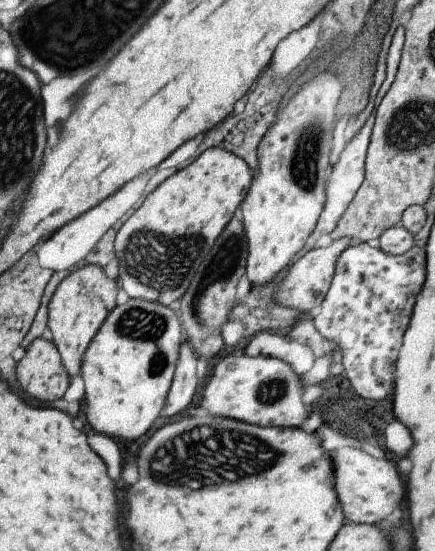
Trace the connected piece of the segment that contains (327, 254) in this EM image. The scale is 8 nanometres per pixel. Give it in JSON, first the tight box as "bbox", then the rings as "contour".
{"bbox":[274,238,352,317],"contour":[[[341,238],[334,240],[329,247],[310,249],[303,257],[292,263],[277,281],[278,288],[274,291],[274,302],[284,308],[298,310],[303,317],[306,313],[311,315],[315,313],[329,291],[337,258],[352,242],[350,238]]]}

